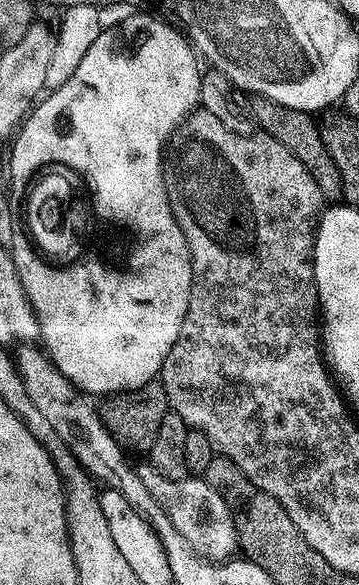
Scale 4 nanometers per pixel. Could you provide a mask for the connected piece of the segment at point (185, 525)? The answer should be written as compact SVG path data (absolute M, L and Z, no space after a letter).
M158 477L156 481L151 486L155 500L167 512L175 532L179 532L179 536L191 544L198 556L219 563L232 559L238 553L233 517L223 496L219 496L215 488L211 488L204 480L171 482L168 478Z

